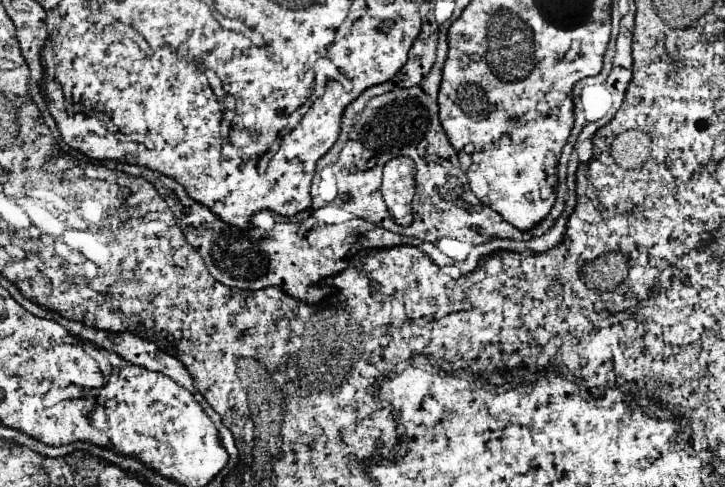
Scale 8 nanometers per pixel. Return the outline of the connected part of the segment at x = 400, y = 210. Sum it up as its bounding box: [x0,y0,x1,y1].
[382,158,414,226]

